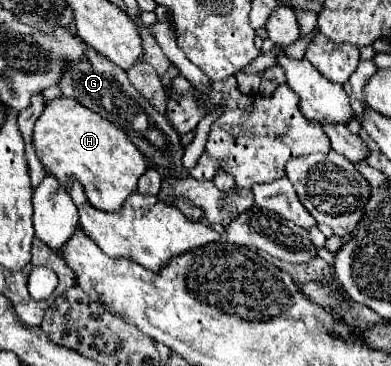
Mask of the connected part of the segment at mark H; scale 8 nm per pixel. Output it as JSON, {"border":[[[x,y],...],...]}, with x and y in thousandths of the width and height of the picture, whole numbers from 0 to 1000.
{"border":[[[174,265],[118,276],[113,309],[97,320],[87,342],[82,391],[102,445],[118,462],[118,478],[143,484],[164,505],[179,495],[199,495],[215,511],[225,555],[256,577],[307,577],[312,549],[348,522],[348,500],[358,478],[379,462],[368,423],[353,413],[353,402],[327,380],[327,369],[312,352],[302,352],[292,336],[261,325],[251,309],[235,309],[230,298]]]}

